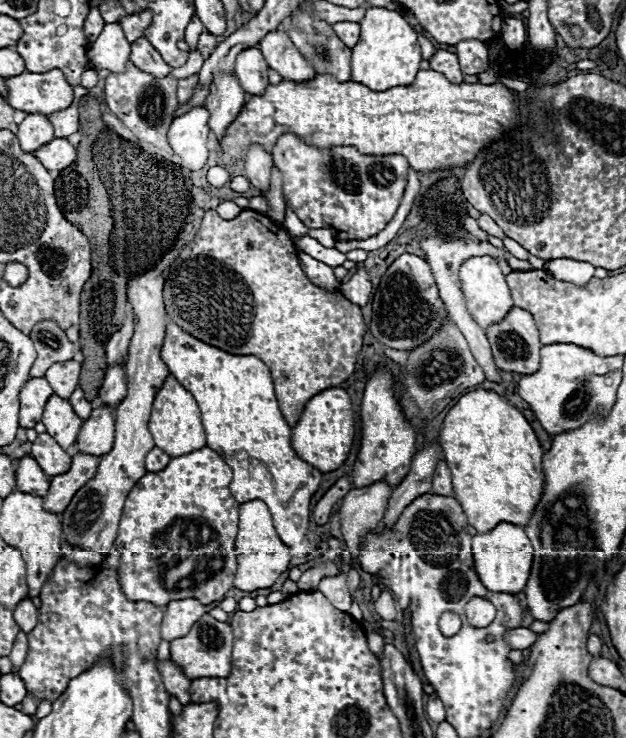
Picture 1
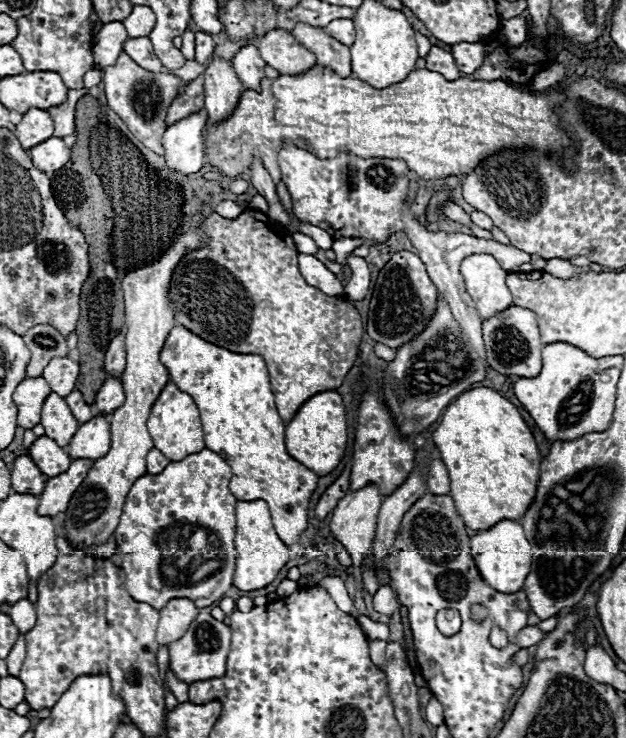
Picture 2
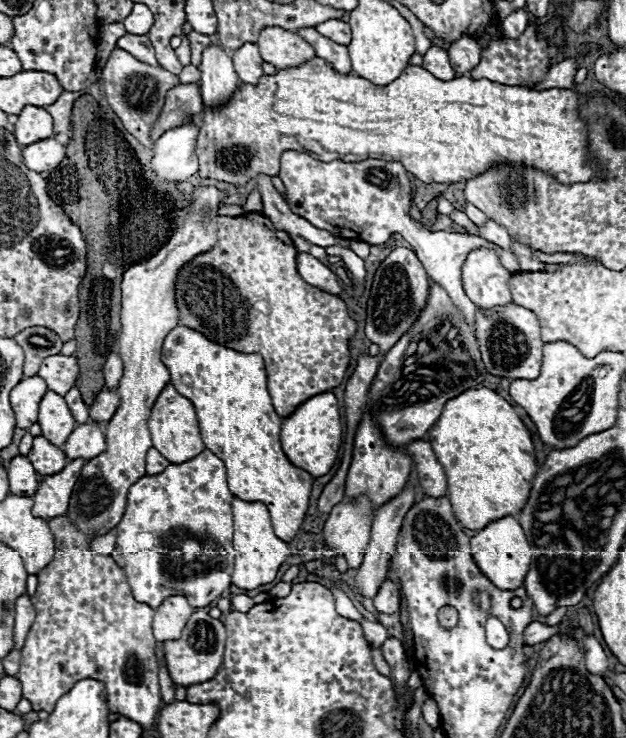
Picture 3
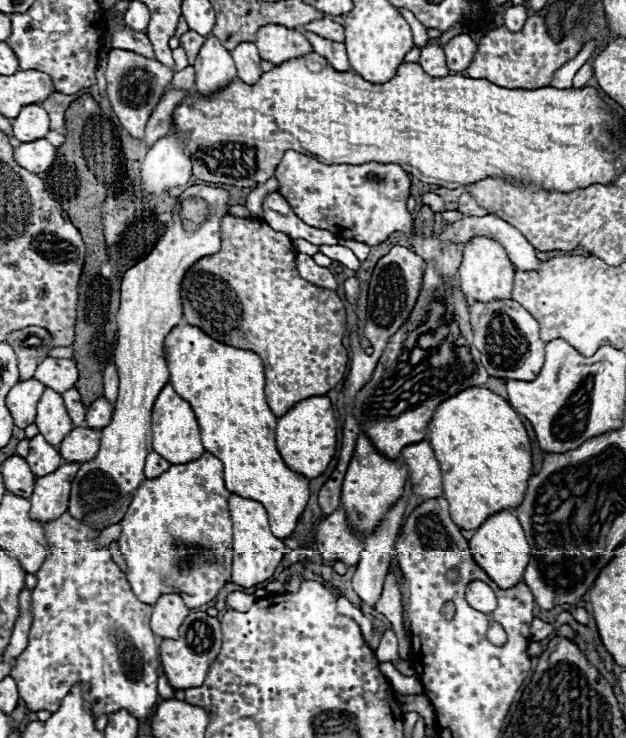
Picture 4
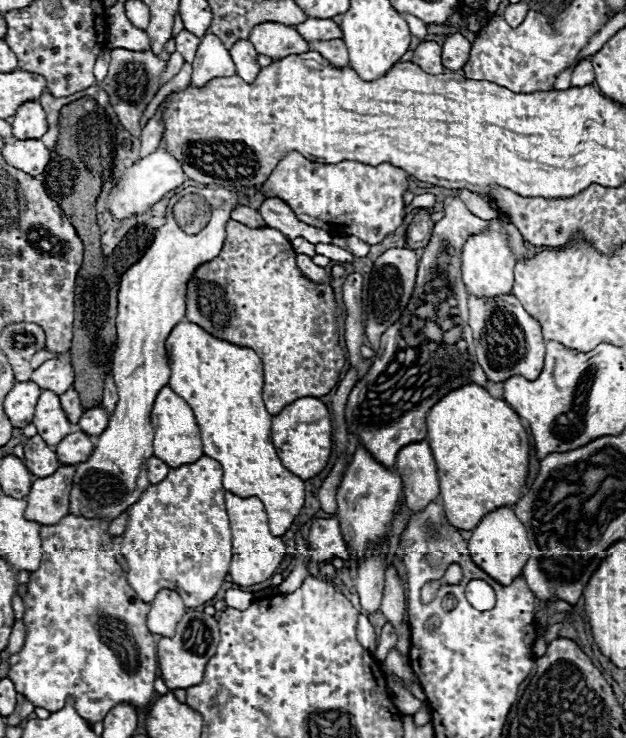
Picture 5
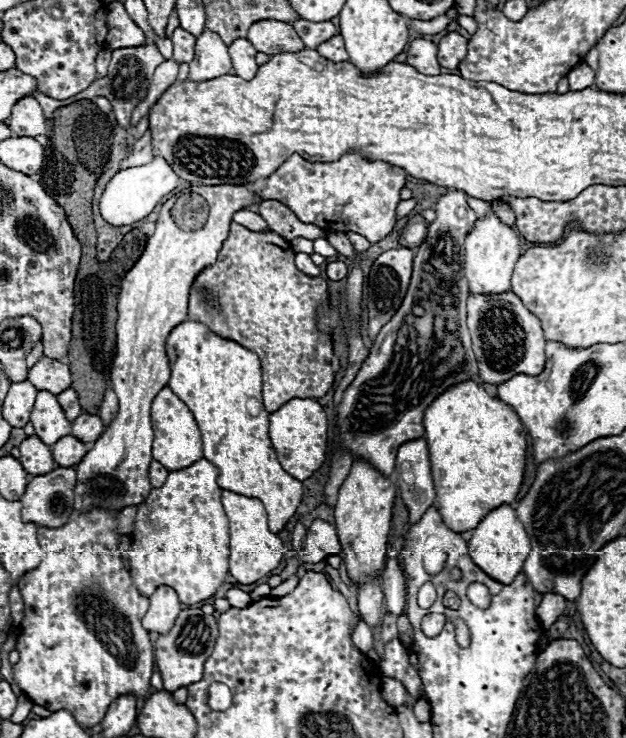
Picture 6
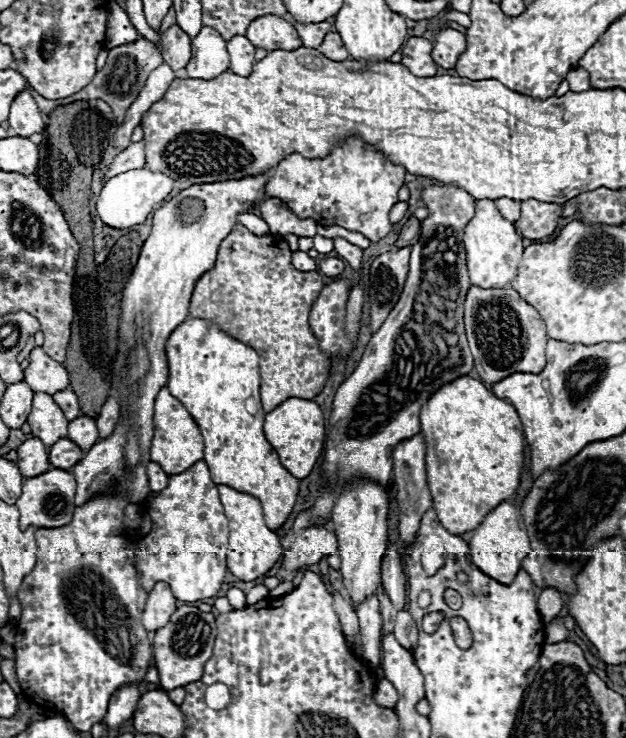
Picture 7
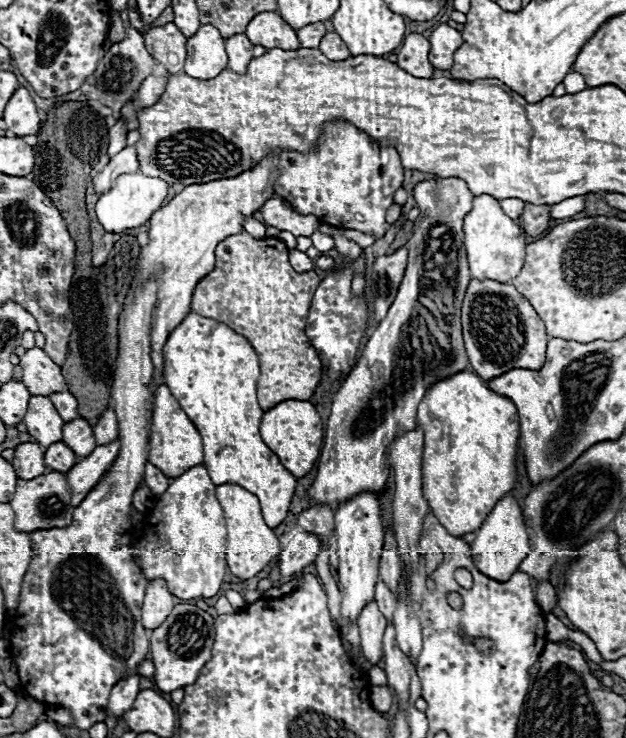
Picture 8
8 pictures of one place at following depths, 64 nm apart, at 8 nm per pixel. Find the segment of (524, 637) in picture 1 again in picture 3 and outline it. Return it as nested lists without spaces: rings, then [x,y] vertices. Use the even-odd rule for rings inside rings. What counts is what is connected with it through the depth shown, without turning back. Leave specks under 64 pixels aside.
[[[562,620],[557,626],[544,626],[540,622],[532,622],[528,624],[528,628],[524,630],[524,644],[526,646],[534,646],[534,644],[540,644],[540,642],[546,642],[554,632],[558,632],[558,627],[562,625]]]

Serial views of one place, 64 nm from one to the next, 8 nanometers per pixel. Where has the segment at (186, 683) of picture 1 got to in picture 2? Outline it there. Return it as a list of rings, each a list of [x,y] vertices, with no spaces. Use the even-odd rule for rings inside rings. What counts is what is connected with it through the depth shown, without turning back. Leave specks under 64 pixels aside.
[[[170,668],[166,670],[166,686],[176,696],[178,702],[188,702],[188,684],[182,682],[182,680],[178,680],[176,674]]]

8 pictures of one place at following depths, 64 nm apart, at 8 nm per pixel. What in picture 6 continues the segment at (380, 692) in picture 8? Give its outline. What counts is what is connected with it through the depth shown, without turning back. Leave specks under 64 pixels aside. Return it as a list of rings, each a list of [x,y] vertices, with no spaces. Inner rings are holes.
[[[384,678],[382,680],[382,698],[394,708],[398,708],[398,706],[414,706],[416,704],[416,698],[412,698],[406,692],[406,688],[394,678]]]

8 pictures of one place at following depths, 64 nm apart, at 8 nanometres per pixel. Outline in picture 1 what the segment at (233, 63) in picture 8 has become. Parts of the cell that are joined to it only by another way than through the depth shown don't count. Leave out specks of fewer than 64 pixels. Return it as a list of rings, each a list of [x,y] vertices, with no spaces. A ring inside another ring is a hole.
[[[248,48],[236,58],[236,78],[244,92],[252,96],[264,94],[268,82],[268,64],[258,48]]]

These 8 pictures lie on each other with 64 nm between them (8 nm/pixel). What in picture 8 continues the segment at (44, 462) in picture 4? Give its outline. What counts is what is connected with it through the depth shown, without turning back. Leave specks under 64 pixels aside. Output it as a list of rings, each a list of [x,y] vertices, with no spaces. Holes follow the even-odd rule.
[[[24,442],[16,448],[14,460],[12,460],[18,478],[22,480],[30,480],[34,476],[40,476],[42,472],[46,472],[44,466],[44,450],[36,444],[36,442]]]

